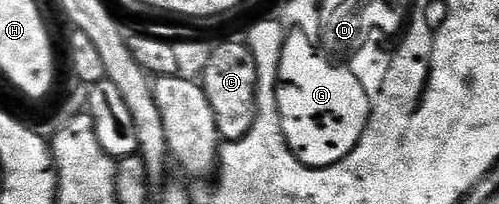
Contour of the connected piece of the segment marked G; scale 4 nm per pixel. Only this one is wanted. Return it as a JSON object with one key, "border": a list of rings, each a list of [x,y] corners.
{"border":[[[286,36],[283,87],[275,94],[275,104],[283,107],[283,127],[287,127],[283,136],[291,152],[307,167],[328,167],[355,144],[355,135],[363,127],[363,115],[367,115],[367,99],[363,99],[359,83],[347,71],[327,67],[315,55],[315,46],[311,41],[297,44],[295,36]]]}

